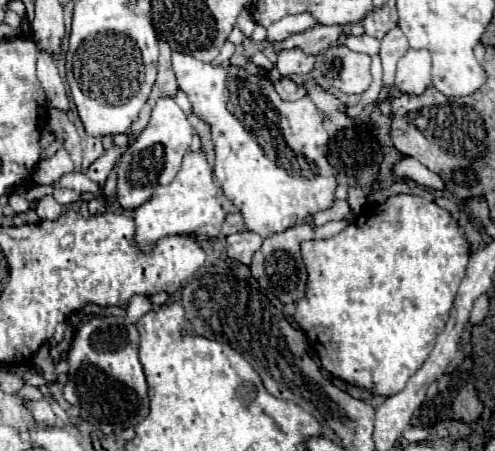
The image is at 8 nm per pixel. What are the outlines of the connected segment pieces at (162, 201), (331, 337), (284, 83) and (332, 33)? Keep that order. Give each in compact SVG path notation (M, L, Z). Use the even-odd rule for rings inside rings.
M202 149L188 151L184 155L182 169L174 177L174 181L166 187L154 187L152 199L142 203L134 211L138 245L142 249L150 249L158 239L166 235L182 235L182 233L202 233L208 237L218 235L226 219L226 211L216 199L216 193L218 193L218 185L214 183L212 169L206 161L206 153Z
M406 193L394 195L380 205L368 205L364 209L364 213L360 213L356 217L356 221L350 223L342 233L338 233L330 239L312 239L312 241L302 243L302 259L304 259L306 271L308 271L308 283L306 283L304 299L300 299L296 305L294 319L300 325L300 329L306 333L312 349L318 353L322 369L326 373L330 373L334 379L340 379L348 385L368 389L374 395L382 395L382 397L396 395L406 387L408 379L422 367L422 363L428 359L430 351L434 349L436 337L444 331L446 319L450 317L450 305L454 305L456 291L460 287L460 281L466 275L468 257L470 257L470 245L446 209L442 209L434 201L428 201L418 195L406 195Z
M282 77L278 83L274 83L274 87L276 87L276 93L286 101L296 101L296 99L306 95L306 91L288 77Z
M314 25L298 35L292 35L290 39L282 41L282 43L276 43L274 49L280 51L280 49L288 49L288 47L302 47L306 53L322 53L326 49L330 49L332 45L338 43L338 39L342 37L344 33L344 27L342 25Z

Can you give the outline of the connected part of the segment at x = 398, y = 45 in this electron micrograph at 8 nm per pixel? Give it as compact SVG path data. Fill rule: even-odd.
M392 29L386 33L382 39L382 49L380 49L380 59L384 67L384 85L394 85L394 73L396 73L396 63L398 59L408 51L408 39L400 29Z

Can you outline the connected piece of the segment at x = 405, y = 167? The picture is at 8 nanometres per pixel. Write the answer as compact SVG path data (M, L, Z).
M404 157L402 163L398 163L398 165L394 167L394 175L412 179L412 181L416 181L416 183L420 183L420 185L426 185L426 187L444 189L442 179L440 179L436 173L428 171L422 163L418 163L418 161L412 159L412 157Z

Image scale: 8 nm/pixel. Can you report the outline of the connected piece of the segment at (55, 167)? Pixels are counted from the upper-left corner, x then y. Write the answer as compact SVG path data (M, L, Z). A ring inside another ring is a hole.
M62 148L46 161L40 161L36 165L32 179L35 184L51 185L62 175L72 171L74 171L74 164L68 152Z

